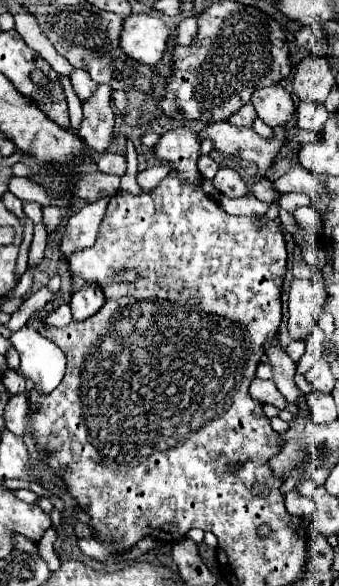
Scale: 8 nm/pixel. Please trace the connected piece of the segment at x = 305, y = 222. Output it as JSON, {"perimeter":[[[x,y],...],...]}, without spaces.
{"perimeter":[[[303,205],[303,207],[297,207],[293,211],[293,217],[297,219],[297,225],[305,231],[309,243],[315,243],[317,241],[317,235],[319,235],[319,229],[321,229],[321,221],[315,213],[315,209],[311,205]]]}

